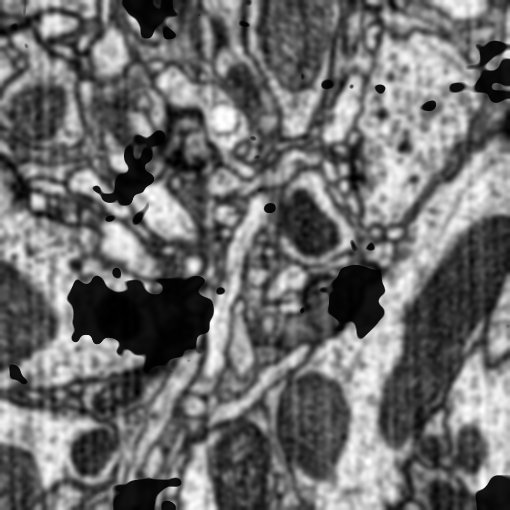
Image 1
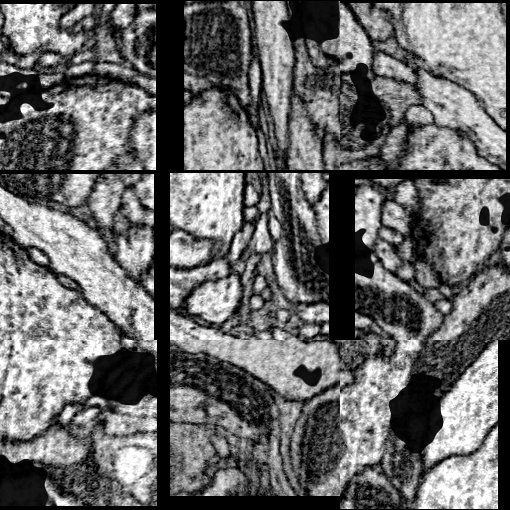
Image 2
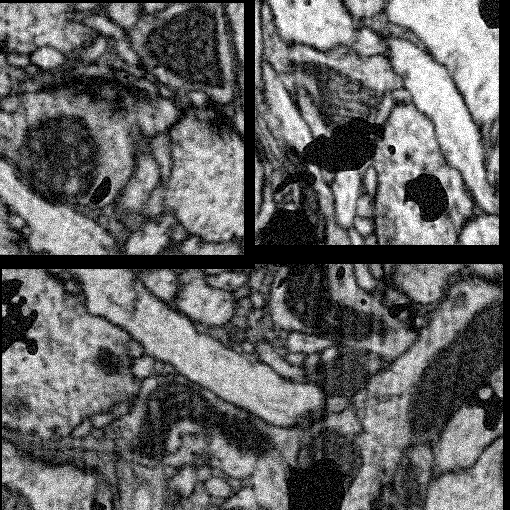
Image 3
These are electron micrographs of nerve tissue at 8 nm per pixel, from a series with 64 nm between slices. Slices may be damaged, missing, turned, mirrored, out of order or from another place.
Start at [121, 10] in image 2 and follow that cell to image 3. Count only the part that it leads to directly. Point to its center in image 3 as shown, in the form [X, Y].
[124, 8]

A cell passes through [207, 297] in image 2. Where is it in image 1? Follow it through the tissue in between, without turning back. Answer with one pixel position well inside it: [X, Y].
[156, 206]

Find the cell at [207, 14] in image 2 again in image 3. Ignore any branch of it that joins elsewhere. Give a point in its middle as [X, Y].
[190, 46]

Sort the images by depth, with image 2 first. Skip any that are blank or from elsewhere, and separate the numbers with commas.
2, 3, 1

